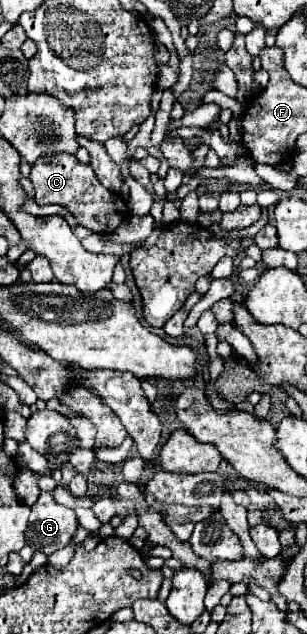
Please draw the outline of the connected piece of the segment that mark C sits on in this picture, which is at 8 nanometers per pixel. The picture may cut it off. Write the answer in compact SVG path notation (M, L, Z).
M53 154L41 156L31 166L31 182L35 188L35 202L43 204L59 204L65 206L79 222L79 226L95 232L95 234L111 234L115 228L129 216L127 202L101 186L91 164L79 164L73 154Z

